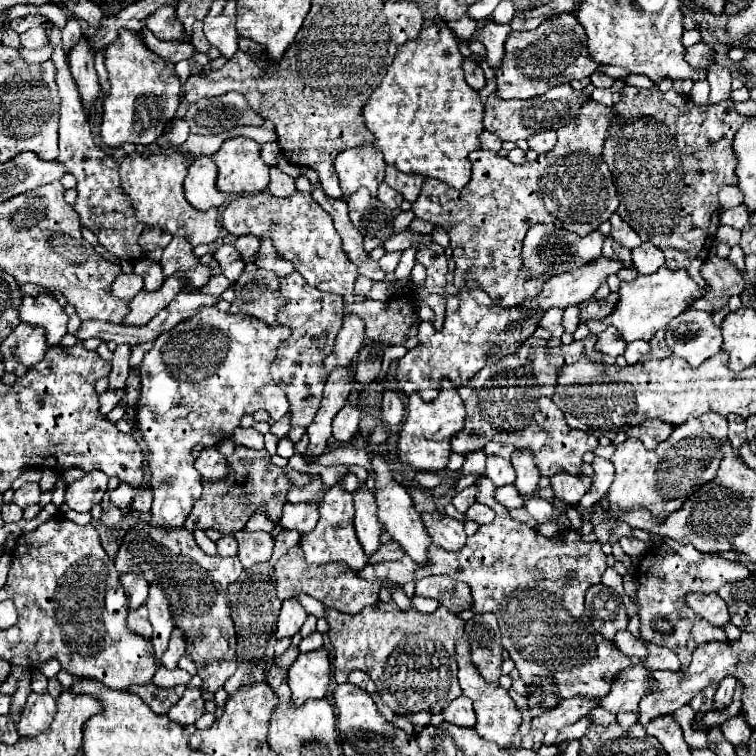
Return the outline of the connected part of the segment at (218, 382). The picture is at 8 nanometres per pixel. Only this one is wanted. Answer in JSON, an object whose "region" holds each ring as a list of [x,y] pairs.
{"region":[[[203,307],[195,317],[181,321],[175,325],[171,333],[163,333],[155,339],[151,351],[145,353],[143,363],[139,367],[141,377],[141,397],[137,411],[137,427],[145,443],[149,445],[149,473],[151,473],[151,491],[153,491],[153,507],[151,507],[151,527],[163,529],[179,529],[185,525],[189,511],[195,501],[201,497],[201,475],[193,467],[191,449],[197,443],[221,443],[230,438],[243,415],[251,415],[257,409],[265,409],[273,421],[279,421],[287,415],[289,403],[285,393],[273,383],[269,373],[271,363],[277,357],[277,349],[283,341],[287,341],[291,329],[285,325],[267,325],[257,317],[247,313],[233,315],[223,313],[217,307]]]}

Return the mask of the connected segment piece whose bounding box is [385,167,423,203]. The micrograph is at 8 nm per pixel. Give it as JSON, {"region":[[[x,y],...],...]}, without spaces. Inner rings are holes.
{"region":[[[387,167],[385,173],[387,173],[385,175],[385,183],[387,185],[395,187],[411,203],[417,199],[419,191],[421,191],[421,185],[423,185],[423,177],[419,177],[419,175],[407,175],[407,173],[401,173],[401,171],[393,169],[393,167]]]}

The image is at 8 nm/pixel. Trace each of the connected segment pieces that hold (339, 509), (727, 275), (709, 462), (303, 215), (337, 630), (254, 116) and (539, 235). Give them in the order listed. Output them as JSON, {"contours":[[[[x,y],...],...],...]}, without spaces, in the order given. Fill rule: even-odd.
{"contours":[[[[333,485],[331,489],[325,491],[321,503],[319,503],[319,521],[315,525],[315,529],[303,537],[301,541],[301,549],[305,553],[305,559],[309,563],[335,563],[335,561],[345,561],[351,569],[359,571],[361,567],[365,567],[369,563],[365,551],[361,549],[361,543],[355,535],[353,529],[353,495],[347,493],[341,485]]],[[[711,255],[701,267],[701,275],[705,281],[709,281],[711,291],[701,297],[699,303],[693,303],[693,309],[715,313],[727,305],[729,297],[741,295],[745,291],[745,277],[729,259],[719,259],[717,255]]],[[[705,413],[701,417],[689,417],[683,425],[675,427],[669,441],[663,441],[653,451],[645,449],[639,439],[627,439],[615,447],[611,457],[615,465],[615,481],[607,491],[611,501],[609,521],[615,521],[615,513],[633,507],[647,507],[659,521],[665,521],[673,511],[679,511],[697,487],[713,481],[723,459],[723,443],[727,441],[727,419],[717,413]]],[[[269,191],[241,195],[225,207],[223,227],[235,237],[271,237],[281,257],[285,257],[285,261],[291,261],[311,287],[337,295],[353,293],[353,283],[359,277],[357,265],[353,265],[353,261],[345,257],[339,233],[333,229],[333,219],[313,201],[309,193],[295,191],[295,195],[289,199],[275,197]]],[[[375,603],[369,609],[363,609],[357,615],[345,615],[329,609],[329,639],[333,645],[333,667],[335,681],[345,683],[351,669],[365,671],[379,689],[379,697],[401,717],[407,717],[413,725],[425,727],[431,715],[441,713],[453,699],[461,695],[461,687],[457,681],[457,657],[455,657],[455,641],[463,635],[463,621],[449,613],[447,607],[439,605],[439,609],[431,615],[423,615],[417,609],[399,609],[395,603]]],[[[241,93],[203,97],[189,105],[183,119],[189,123],[189,129],[195,135],[219,135],[237,125],[259,127],[265,123]]],[[[533,225],[527,231],[527,237],[523,241],[523,267],[531,271],[533,275],[541,275],[545,271],[555,271],[555,273],[565,273],[569,269],[575,269],[577,265],[601,257],[601,247],[603,247],[605,237],[599,231],[593,231],[585,237],[573,235],[573,233],[561,233],[561,229],[555,229],[551,225]]]]}

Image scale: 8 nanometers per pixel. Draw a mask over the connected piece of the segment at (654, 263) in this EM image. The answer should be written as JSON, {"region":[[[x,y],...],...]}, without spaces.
{"region":[[[643,243],[643,245],[635,247],[631,251],[631,255],[633,255],[633,265],[639,275],[651,275],[665,263],[663,251],[651,243]]]}

